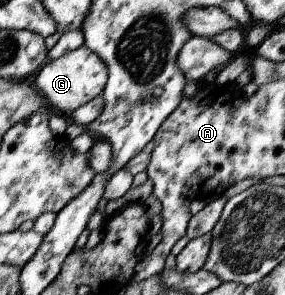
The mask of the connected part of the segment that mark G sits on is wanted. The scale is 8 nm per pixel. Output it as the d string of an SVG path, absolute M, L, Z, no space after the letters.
M83 45L42 66L37 74L35 88L45 98L47 109L68 118L77 108L101 95L107 82L109 66L102 57Z

